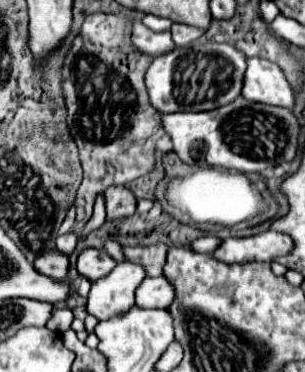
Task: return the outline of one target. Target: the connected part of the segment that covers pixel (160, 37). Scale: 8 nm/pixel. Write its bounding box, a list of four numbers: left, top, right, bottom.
[132,21,174,55]

